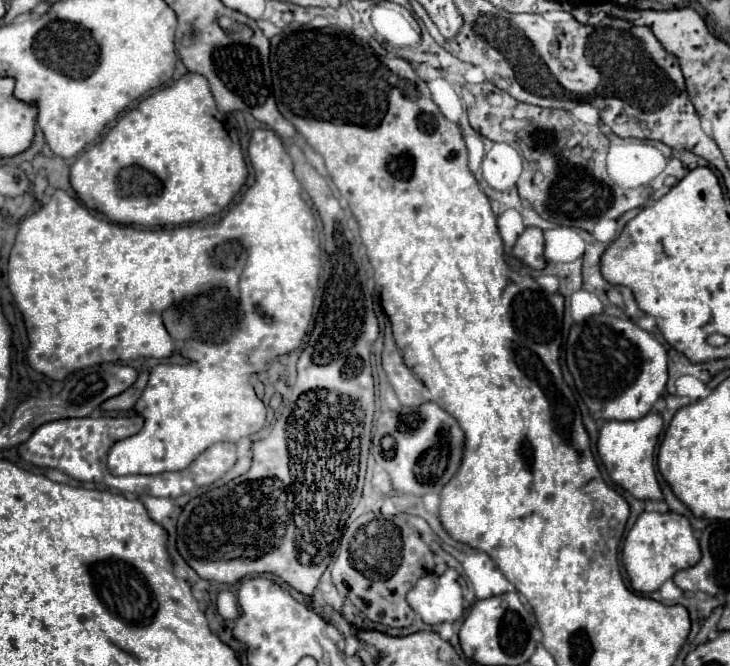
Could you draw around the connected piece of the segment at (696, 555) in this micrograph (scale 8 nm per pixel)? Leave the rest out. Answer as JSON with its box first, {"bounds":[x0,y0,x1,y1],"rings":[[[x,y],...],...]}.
{"bounds":[622,512,700,594],"rings":[[[642,512],[628,532],[622,546],[622,562],[628,580],[636,592],[650,594],[658,590],[666,580],[670,580],[678,570],[690,568],[700,560],[700,546],[692,534],[692,526],[686,516],[676,512]]]}

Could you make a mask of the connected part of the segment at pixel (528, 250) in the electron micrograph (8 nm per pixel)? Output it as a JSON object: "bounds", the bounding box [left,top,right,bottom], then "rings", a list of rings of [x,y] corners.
{"bounds":[512,228,546,270],"rings":[[[526,228],[518,242],[514,244],[512,254],[522,260],[530,268],[542,270],[546,266],[544,260],[544,232],[540,228]]]}

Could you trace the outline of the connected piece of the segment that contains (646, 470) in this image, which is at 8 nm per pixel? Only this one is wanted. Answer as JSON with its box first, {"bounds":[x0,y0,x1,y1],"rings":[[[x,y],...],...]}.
{"bounds":[598,412,662,500],"rings":[[[650,412],[644,418],[630,420],[630,422],[608,420],[600,428],[598,454],[612,482],[628,490],[638,500],[662,500],[662,492],[656,482],[656,472],[654,472],[654,446],[658,442],[660,432],[662,432],[662,418],[656,412]]]}

